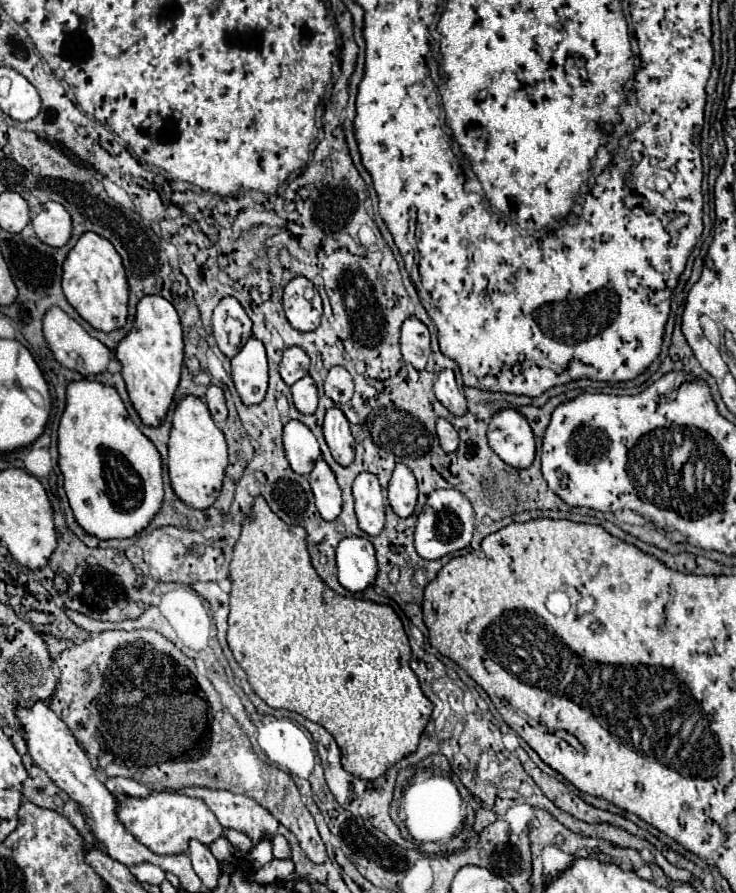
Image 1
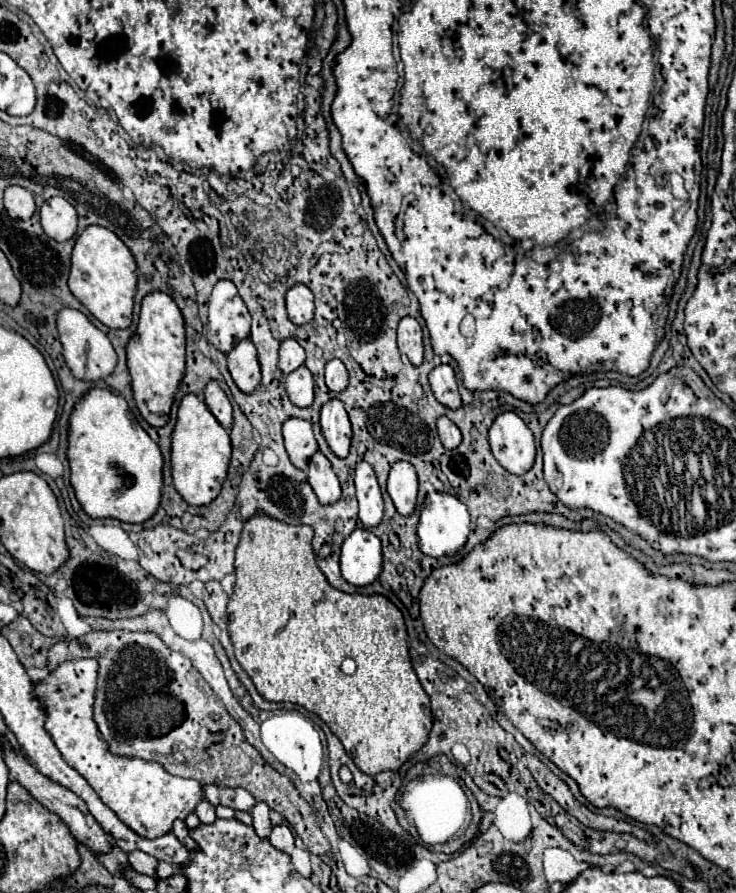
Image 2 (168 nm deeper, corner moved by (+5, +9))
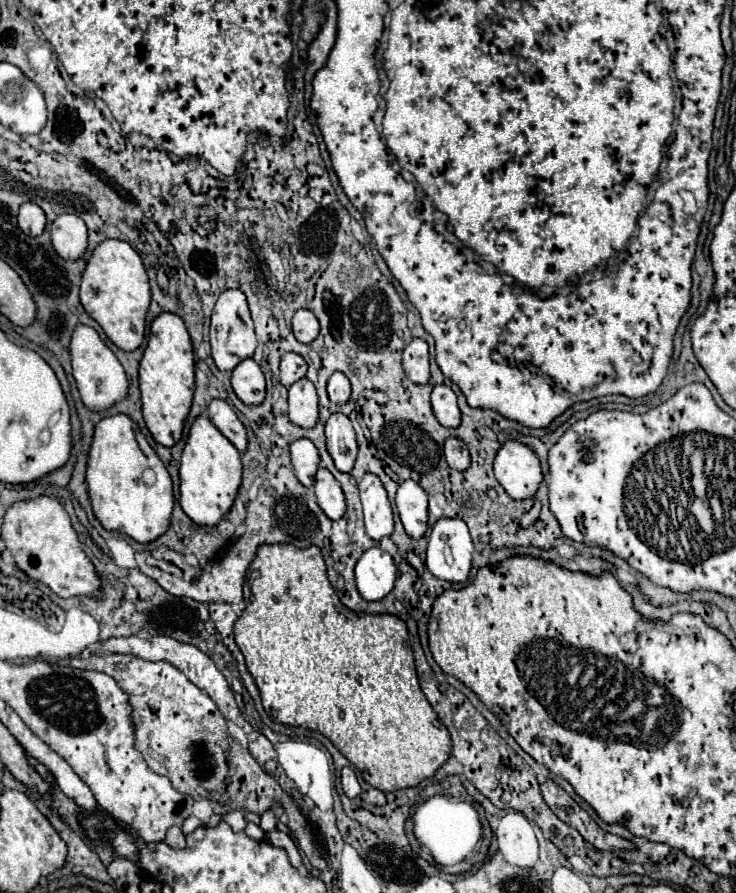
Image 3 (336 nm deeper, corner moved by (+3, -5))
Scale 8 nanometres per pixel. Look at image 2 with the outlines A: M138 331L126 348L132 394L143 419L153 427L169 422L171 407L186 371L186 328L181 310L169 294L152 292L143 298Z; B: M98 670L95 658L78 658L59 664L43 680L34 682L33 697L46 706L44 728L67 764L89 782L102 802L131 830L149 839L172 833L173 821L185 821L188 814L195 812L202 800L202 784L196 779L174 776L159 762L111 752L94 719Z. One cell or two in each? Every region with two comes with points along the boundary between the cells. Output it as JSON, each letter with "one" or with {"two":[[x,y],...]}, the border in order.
{"A":"one","B":"one"}

